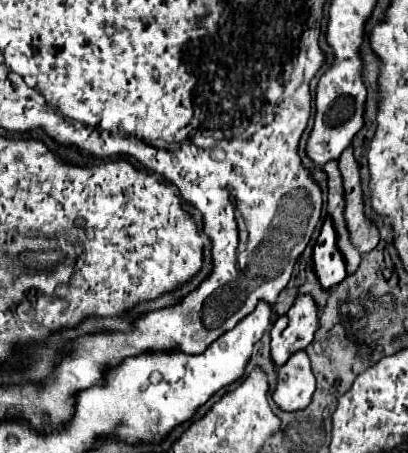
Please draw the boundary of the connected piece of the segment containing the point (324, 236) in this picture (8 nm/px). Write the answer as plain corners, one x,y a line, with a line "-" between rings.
325,219
313,247
313,271
321,289
331,289
345,279
345,263
335,247
335,229
329,219

